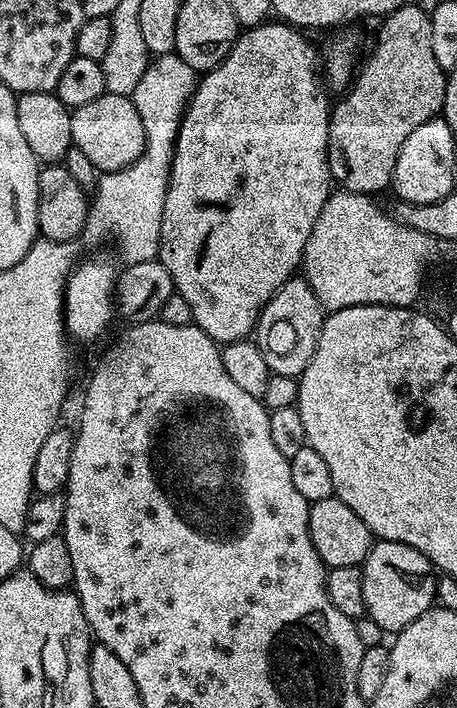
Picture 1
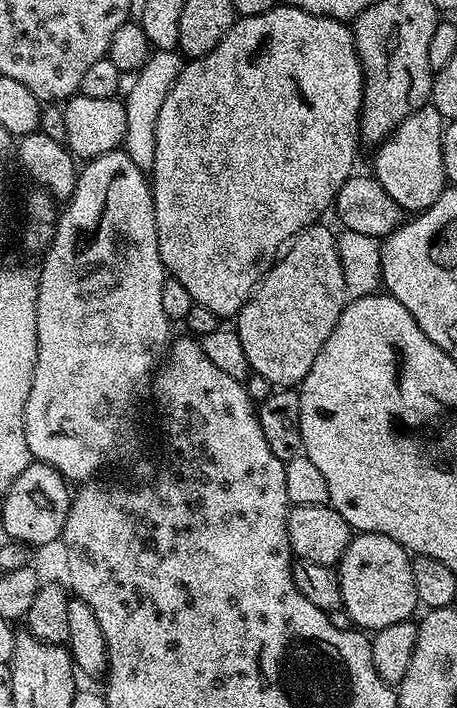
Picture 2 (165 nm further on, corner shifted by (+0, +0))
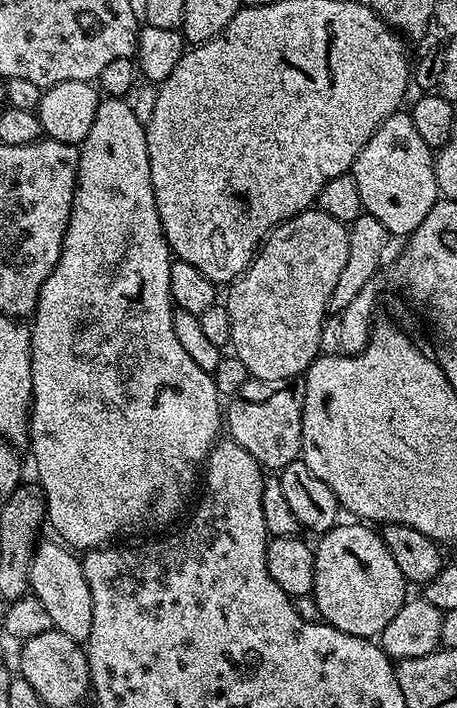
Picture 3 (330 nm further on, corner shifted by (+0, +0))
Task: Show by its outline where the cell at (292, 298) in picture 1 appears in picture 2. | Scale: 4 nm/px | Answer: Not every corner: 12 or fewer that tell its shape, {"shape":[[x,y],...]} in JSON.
{"shape":[[324,222],[235,317],[252,372],[302,383],[349,294]]}

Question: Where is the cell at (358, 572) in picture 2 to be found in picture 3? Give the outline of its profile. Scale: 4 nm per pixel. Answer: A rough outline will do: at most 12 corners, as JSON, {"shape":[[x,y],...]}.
{"shape":[[375,527],[315,541],[323,623],[379,637],[406,599]]}

